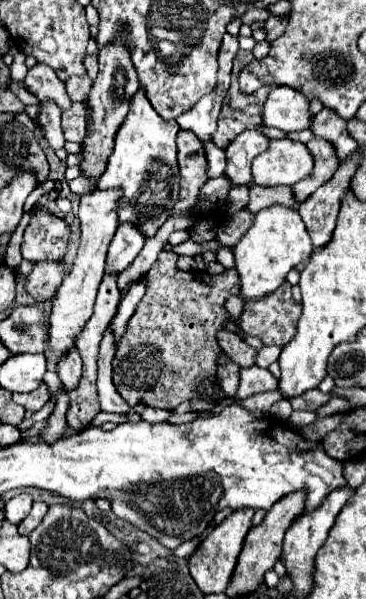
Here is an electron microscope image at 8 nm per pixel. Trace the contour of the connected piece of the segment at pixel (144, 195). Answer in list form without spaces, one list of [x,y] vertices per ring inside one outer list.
[[[138,90],[132,98],[132,106],[124,126],[116,134],[116,146],[108,158],[108,168],[98,180],[98,190],[120,188],[120,204],[128,210],[118,210],[118,222],[132,222],[144,238],[156,236],[158,228],[168,220],[180,192],[180,174],[176,162],[176,134],[180,126],[176,120],[160,118],[150,102],[144,98],[144,92]]]

